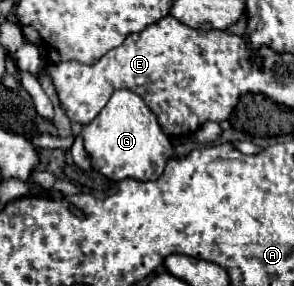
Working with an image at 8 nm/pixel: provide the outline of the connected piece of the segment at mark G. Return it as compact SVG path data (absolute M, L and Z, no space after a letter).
M116 90L102 112L82 128L80 136L90 156L92 168L114 182L120 182L124 178L144 182L156 180L174 154L172 144L162 132L156 116L150 112L146 102L130 90Z

